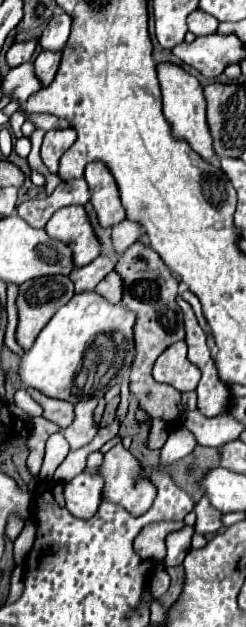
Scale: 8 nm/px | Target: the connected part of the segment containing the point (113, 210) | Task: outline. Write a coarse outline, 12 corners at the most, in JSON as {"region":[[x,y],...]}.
{"region":[[94,161],[84,179],[100,227],[126,219],[110,171]]}

